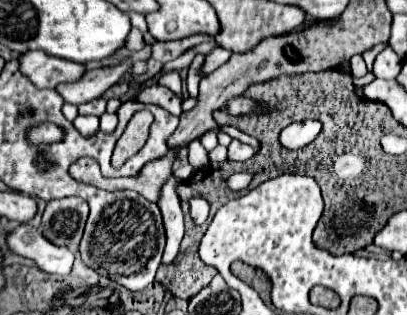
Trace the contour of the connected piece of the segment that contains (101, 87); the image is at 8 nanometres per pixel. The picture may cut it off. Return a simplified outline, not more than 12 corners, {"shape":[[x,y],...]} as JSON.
{"shape":[[131,61],[91,69],[81,81],[59,85],[67,103],[89,103],[119,83]]}

